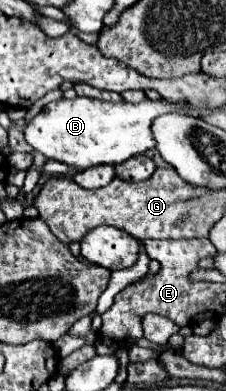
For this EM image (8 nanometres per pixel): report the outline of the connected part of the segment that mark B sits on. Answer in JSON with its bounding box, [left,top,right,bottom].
[23,96,203,170]

